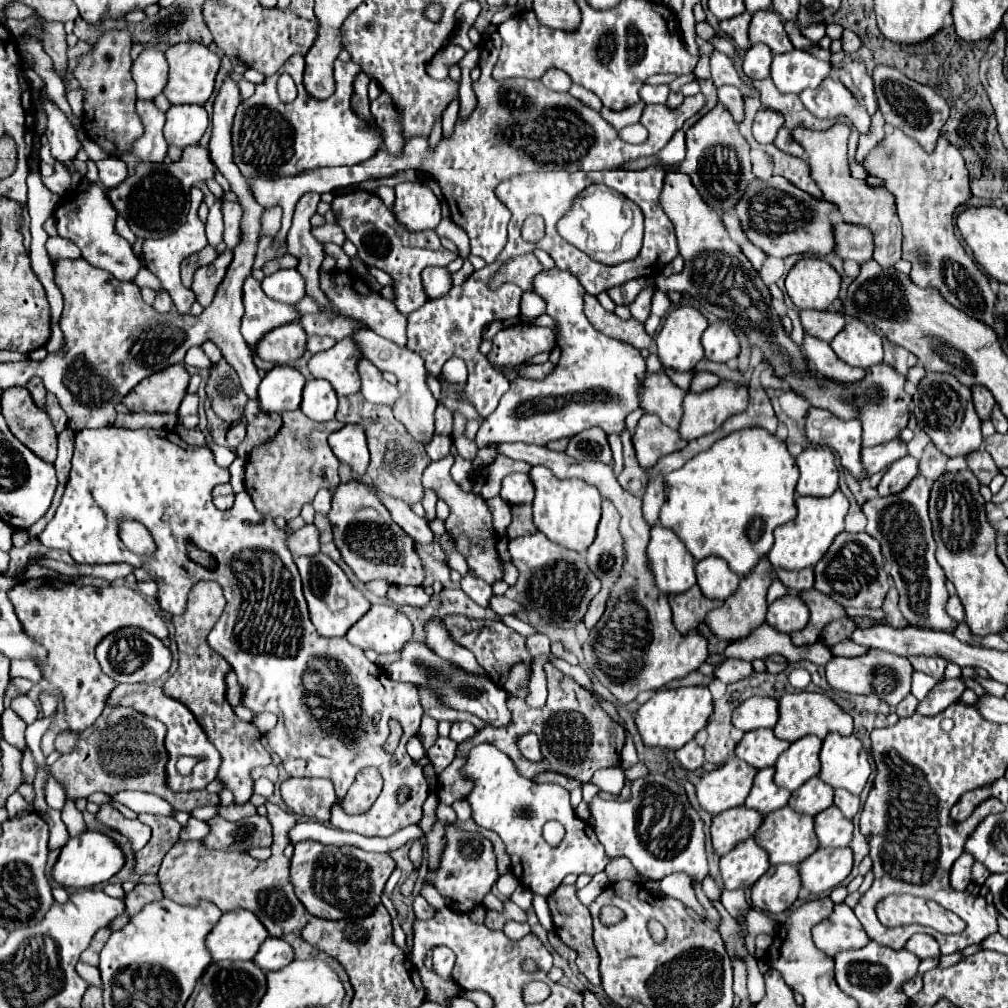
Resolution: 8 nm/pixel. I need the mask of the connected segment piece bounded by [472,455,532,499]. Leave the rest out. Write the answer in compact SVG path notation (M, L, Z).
M498 455L492 465L484 467L484 469L478 469L472 475L474 493L480 495L482 499L490 499L490 497L500 493L500 483L502 483L502 479L506 475L510 475L510 473L526 473L526 471L530 471L530 467L532 465L528 465L528 463L514 461L514 459L506 457L506 455Z

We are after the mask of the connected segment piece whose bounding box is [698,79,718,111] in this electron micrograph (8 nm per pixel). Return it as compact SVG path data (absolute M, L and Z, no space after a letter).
M698 79L698 82L700 82L701 92L704 93L704 97L706 97L706 109L708 111L712 111L714 107L716 107L716 86L714 85L712 79L703 80Z

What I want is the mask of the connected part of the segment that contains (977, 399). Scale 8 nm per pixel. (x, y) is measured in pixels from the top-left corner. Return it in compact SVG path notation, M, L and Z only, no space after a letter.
M972 385L972 401L974 401L974 407L980 415L980 419L988 419L990 417L990 411L992 411L992 405L994 405L994 397L992 393L982 387L982 385Z

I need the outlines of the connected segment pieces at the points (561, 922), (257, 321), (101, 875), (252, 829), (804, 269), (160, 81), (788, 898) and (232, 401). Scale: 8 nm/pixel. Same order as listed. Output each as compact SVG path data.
M560 885L552 895L548 895L548 905L550 905L550 913L552 913L552 921L554 921L554 931L558 933L558 937L572 947L578 953L576 965L578 971L592 983L592 985L600 985L600 975L598 975L598 951L592 943L592 919L590 919L590 911L588 907L584 907L578 899L576 899L576 887L574 885Z
M252 275L244 283L244 307L246 313L242 317L242 335L250 347L254 347L256 341L270 329L298 321L296 309L292 305L282 305L268 299L260 287L260 281Z
M86 831L76 839L70 839L62 851L58 861L52 867L52 877L56 883L60 883L62 887L94 887L98 883L108 881L112 875L116 875L120 871L120 867L124 865L124 857L122 851L116 847L116 843L112 839L108 839L102 833L92 833Z
M212 817L206 823L210 827L210 833L202 839L202 845L206 849L244 853L256 845L268 845L272 839L272 829L266 817L250 817L240 821Z
M802 257L786 277L786 293L798 309L826 309L840 293L840 275L818 257Z
M144 49L132 63L132 77L138 99L154 99L158 93L162 93L168 79L168 63L164 53L158 53L156 49Z
M778 865L770 867L754 885L752 885L752 905L764 913L782 913L798 897L800 881L798 867Z
M224 359L212 367L210 379L206 383L206 393L212 401L214 413L222 417L222 421L236 421L242 417L248 395L244 393L232 365L228 365Z

